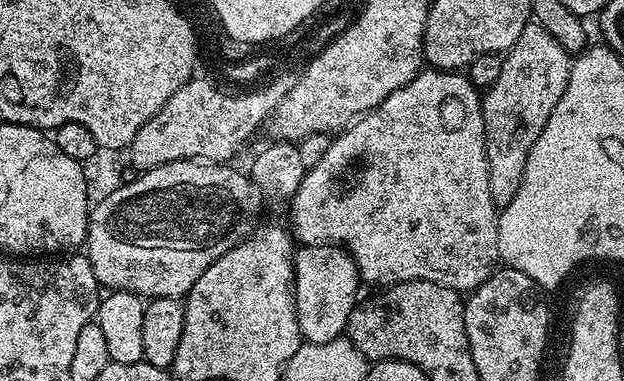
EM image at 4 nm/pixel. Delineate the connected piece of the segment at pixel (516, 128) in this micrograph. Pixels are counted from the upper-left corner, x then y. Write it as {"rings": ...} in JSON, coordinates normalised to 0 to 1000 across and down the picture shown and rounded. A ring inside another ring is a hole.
{"rings":[[[857,58],[840,71],[837,89],[830,89],[830,110],[806,150],[804,186],[792,226],[772,252],[785,509],[796,541],[816,535],[833,507],[849,394],[862,373],[862,352],[869,352],[881,299],[888,299],[888,278],[894,278],[894,257],[907,236],[917,181],[913,139],[894,121],[894,100],[881,79]]]}

